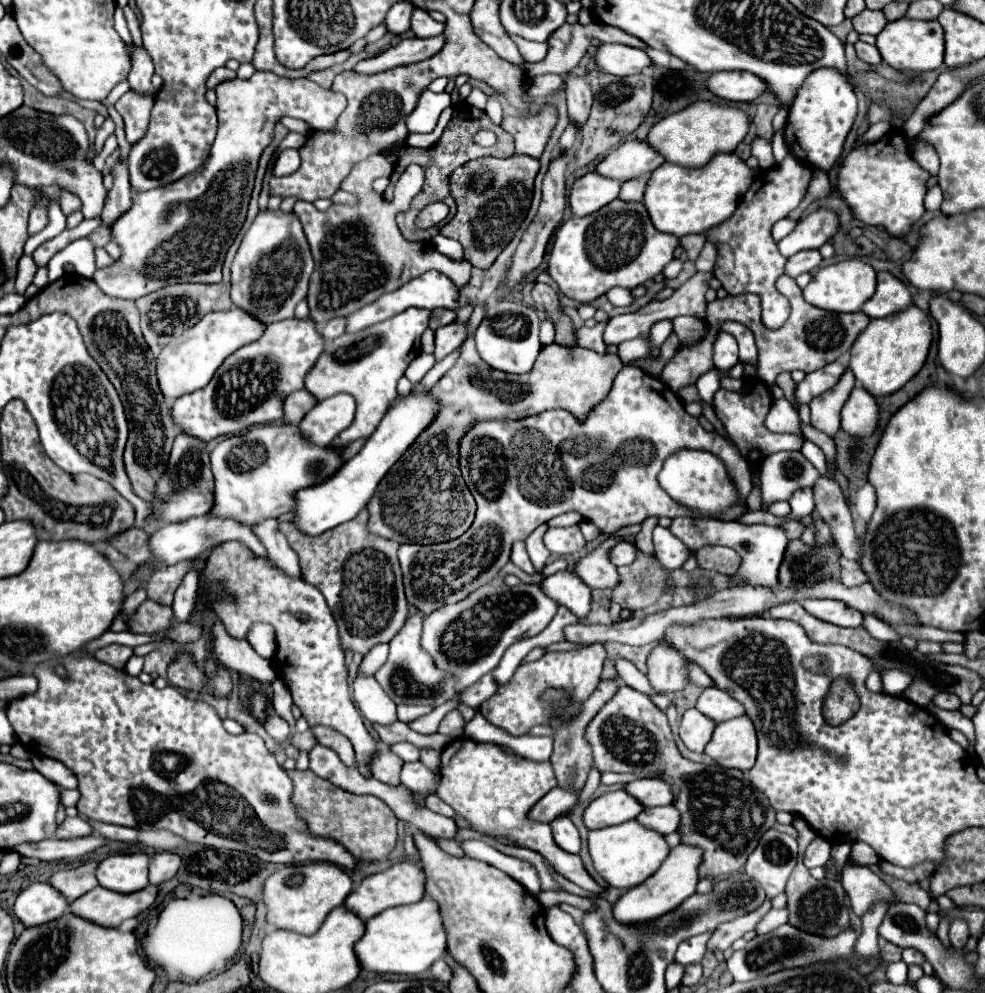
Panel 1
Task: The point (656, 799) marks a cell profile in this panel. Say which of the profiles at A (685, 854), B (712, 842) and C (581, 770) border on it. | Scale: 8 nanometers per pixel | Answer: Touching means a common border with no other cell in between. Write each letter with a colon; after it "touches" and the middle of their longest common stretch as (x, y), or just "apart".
A: apart
B: touches (664, 782)
C: apart

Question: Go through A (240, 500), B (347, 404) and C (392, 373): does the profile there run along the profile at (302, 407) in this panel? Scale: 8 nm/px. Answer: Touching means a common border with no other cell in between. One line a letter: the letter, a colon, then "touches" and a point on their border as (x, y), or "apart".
A: touches (289, 423)
B: touches (306, 413)
C: touches (310, 393)

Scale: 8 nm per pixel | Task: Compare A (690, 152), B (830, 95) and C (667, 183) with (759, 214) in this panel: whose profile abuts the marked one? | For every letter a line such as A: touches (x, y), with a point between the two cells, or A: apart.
A: apart
B: touches (801, 161)
C: touches (737, 205)

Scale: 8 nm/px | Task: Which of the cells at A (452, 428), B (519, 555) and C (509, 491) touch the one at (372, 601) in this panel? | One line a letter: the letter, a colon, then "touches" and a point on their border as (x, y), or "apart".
A: touches (380, 535)
B: apart
C: touches (402, 576)

